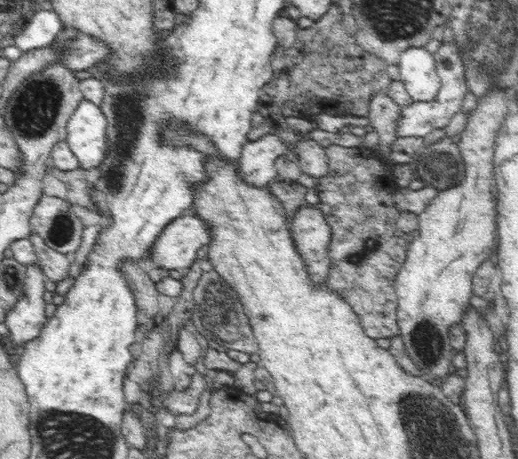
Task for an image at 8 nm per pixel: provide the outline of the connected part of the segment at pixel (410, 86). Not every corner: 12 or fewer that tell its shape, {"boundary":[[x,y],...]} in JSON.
{"boundary":[[409,48],[398,61],[413,101],[437,97],[442,81],[425,48]]}

